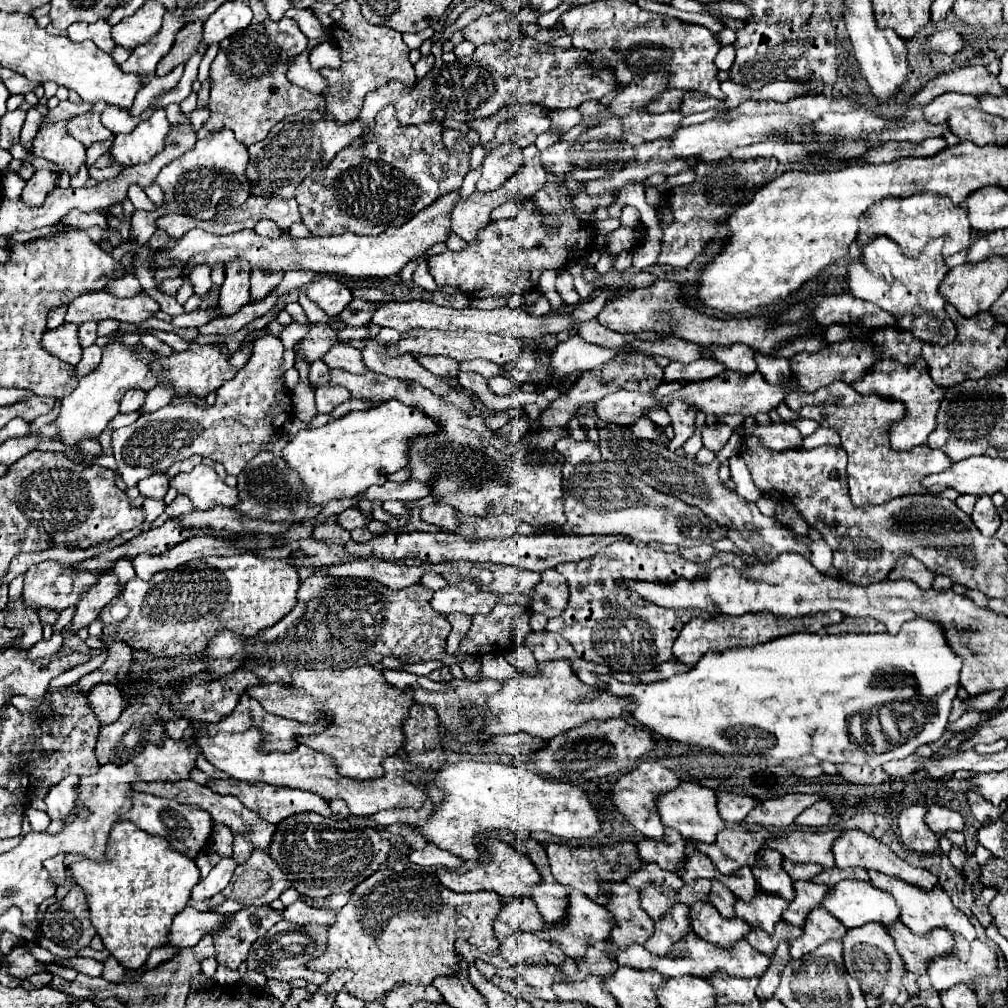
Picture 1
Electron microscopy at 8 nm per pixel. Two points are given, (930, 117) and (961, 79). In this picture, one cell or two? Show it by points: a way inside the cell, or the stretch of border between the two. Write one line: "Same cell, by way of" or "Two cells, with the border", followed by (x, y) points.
Two cells, with the border (922, 108), (925, 105), (931, 103), (931, 101), (933, 101), (935, 97), (938, 97), (943, 93), (951, 92), (960, 94), (971, 94), (977, 96)

